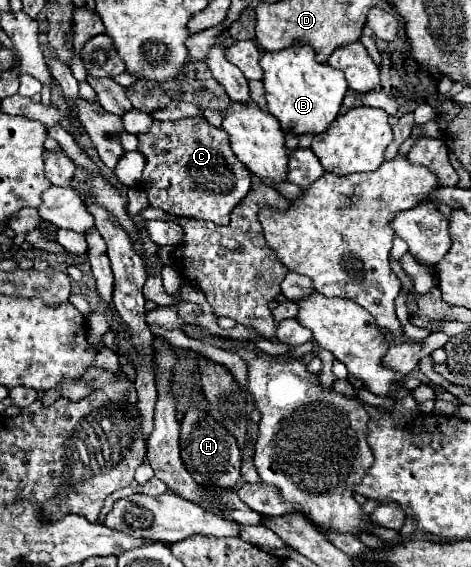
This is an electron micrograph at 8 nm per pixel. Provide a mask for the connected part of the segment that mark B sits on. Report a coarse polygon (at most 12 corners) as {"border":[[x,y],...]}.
{"border":[[308,45],[260,59],[282,131],[322,133],[348,91]]}

